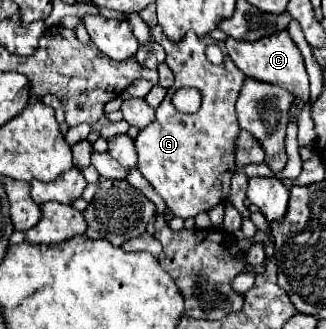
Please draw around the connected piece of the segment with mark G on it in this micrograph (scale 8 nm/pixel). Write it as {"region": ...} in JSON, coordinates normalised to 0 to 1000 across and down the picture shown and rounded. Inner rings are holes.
{"region":[[[482,79],[469,85],[469,122],[512,158],[506,195],[525,207],[537,249],[488,316],[469,377],[426,395],[414,419],[426,468],[420,517],[494,590],[531,657],[592,663],[610,644],[635,644],[660,620],[690,614],[702,596],[702,553],[721,529],[721,419],[733,407],[721,313],[752,231],[715,207],[690,134],[647,109],[617,116],[598,97],[574,97],[555,128],[531,134]],[[641,134],[666,134],[690,164],[678,195],[647,195],[635,182],[629,146]],[[561,261],[598,261],[623,292],[617,328],[598,347],[561,347],[525,316],[525,292]]]}

